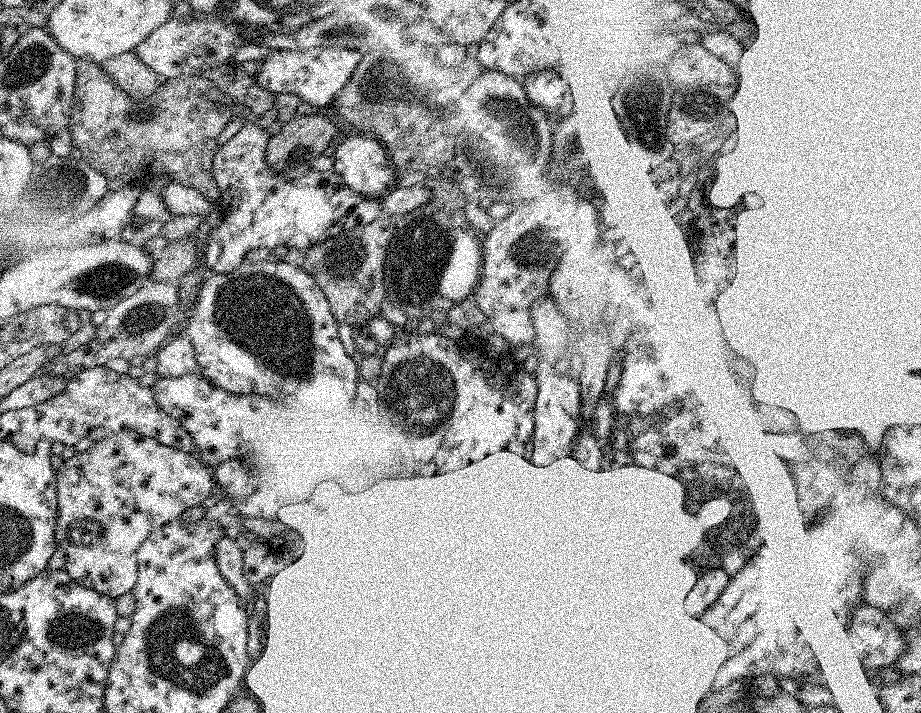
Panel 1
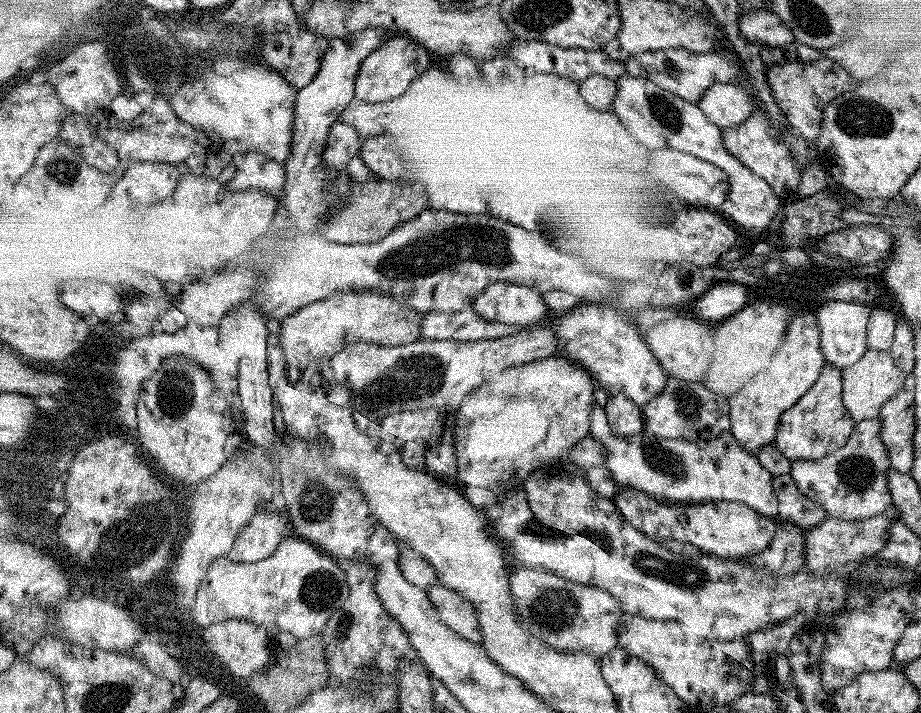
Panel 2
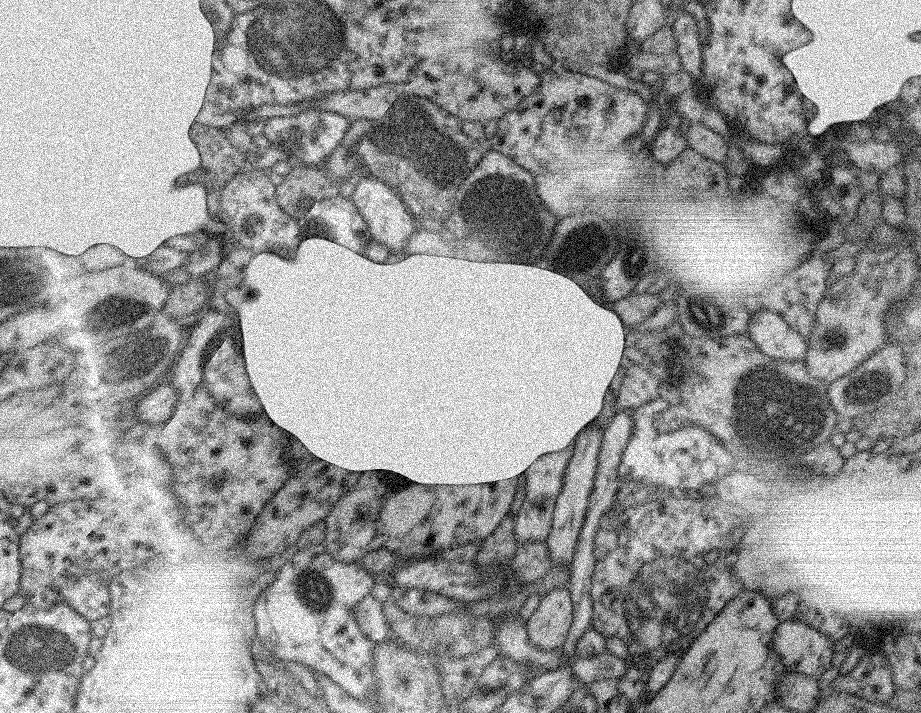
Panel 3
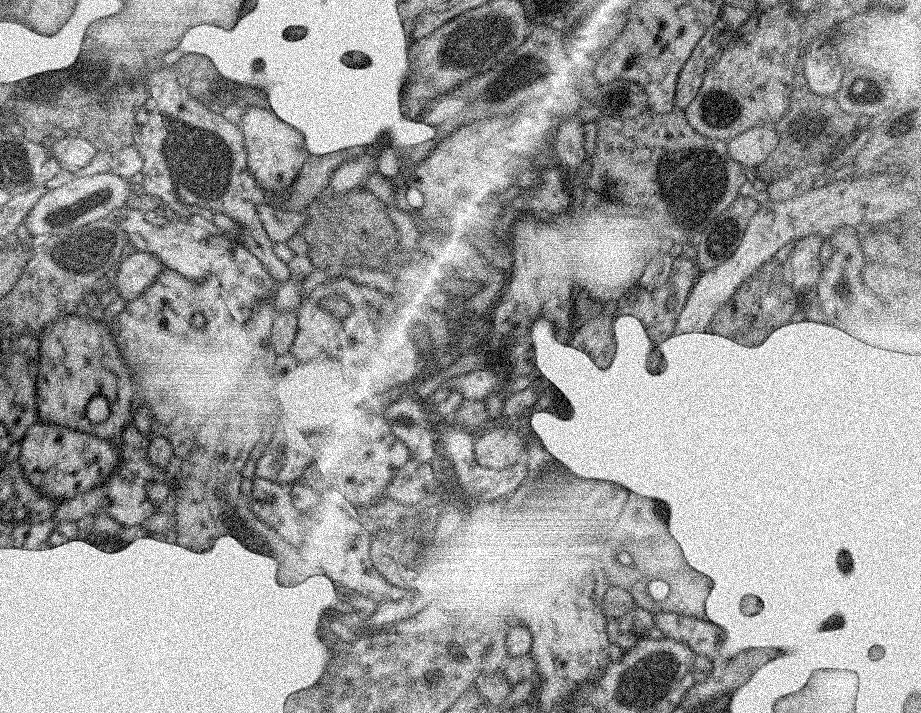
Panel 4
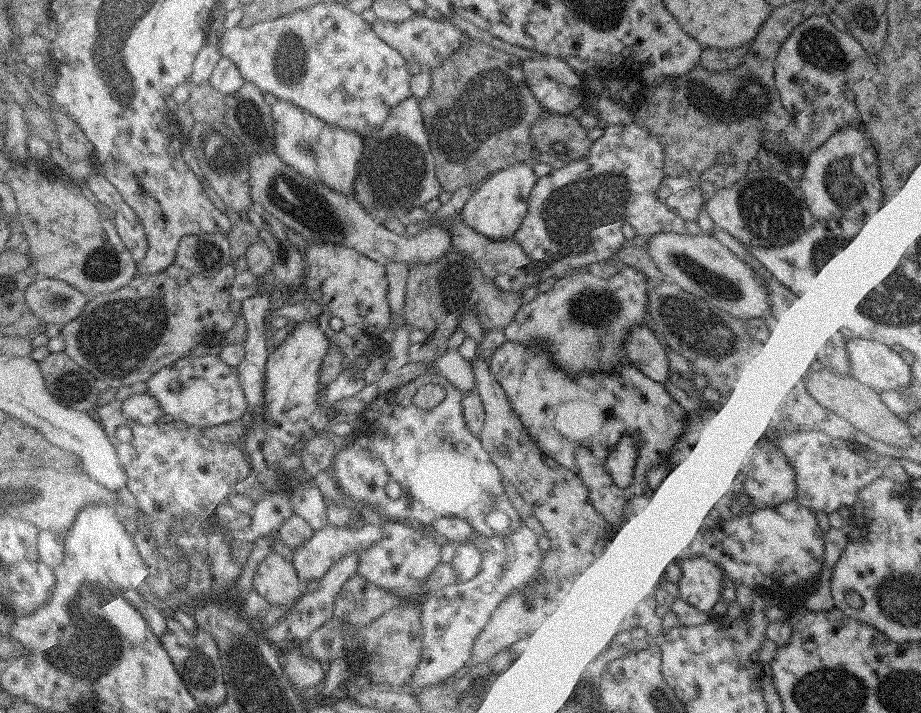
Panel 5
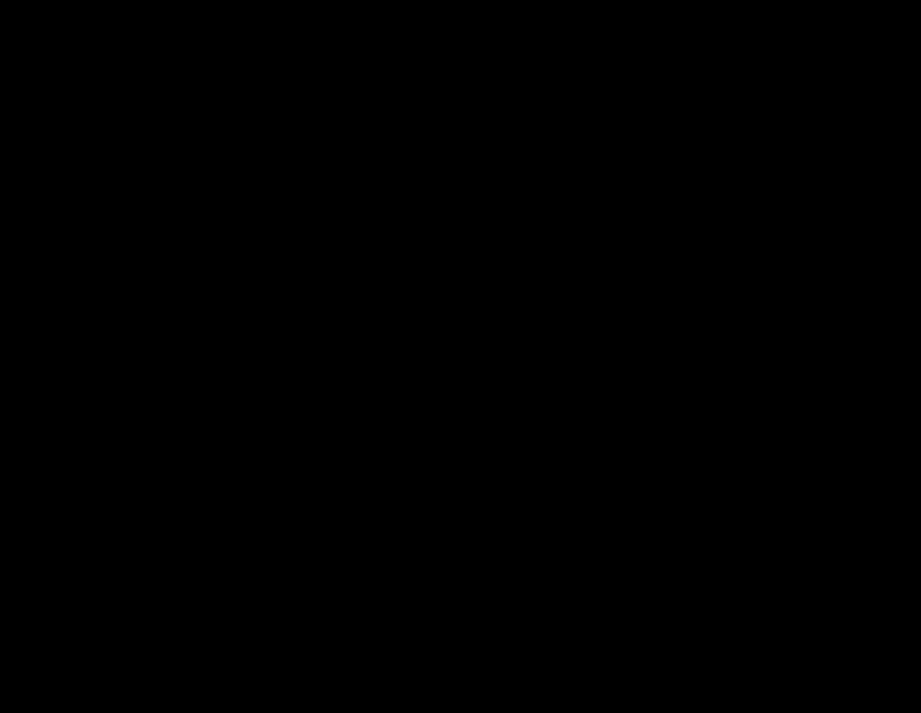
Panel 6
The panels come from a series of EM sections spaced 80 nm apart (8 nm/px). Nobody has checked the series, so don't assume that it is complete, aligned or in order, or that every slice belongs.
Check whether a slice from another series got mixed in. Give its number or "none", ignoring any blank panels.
2

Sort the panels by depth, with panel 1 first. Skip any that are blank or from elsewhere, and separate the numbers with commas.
1, 3, 5, 4

